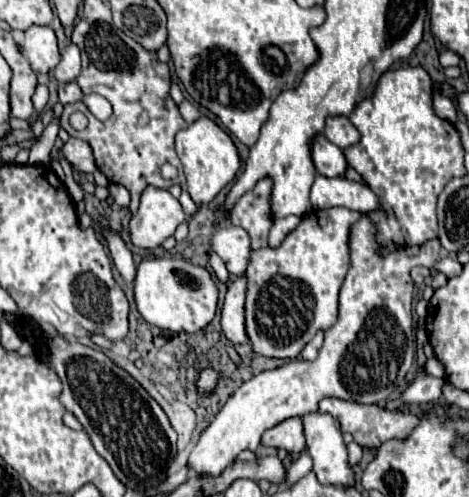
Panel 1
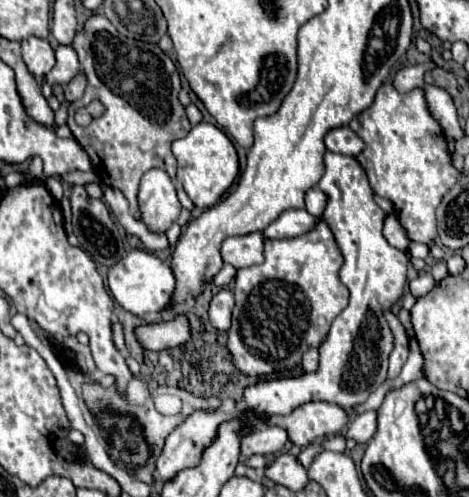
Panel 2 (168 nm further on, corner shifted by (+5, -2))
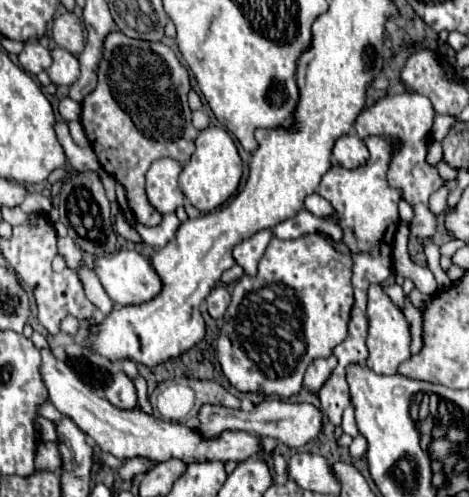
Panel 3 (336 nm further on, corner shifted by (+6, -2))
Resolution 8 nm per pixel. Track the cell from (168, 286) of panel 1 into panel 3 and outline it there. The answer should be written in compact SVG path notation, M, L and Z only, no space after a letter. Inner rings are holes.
M120 249L116 255L96 259L94 271L108 297L118 305L142 305L144 301L152 301L152 297L156 297L162 289L160 275L152 269L150 261L134 249Z

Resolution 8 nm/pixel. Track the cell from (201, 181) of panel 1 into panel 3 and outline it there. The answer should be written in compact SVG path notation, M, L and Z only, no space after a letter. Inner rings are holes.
M210 125L202 129L194 143L196 143L196 149L180 173L180 189L198 211L208 213L220 207L238 189L238 183L242 177L242 159L238 155L238 149L230 133L222 127Z

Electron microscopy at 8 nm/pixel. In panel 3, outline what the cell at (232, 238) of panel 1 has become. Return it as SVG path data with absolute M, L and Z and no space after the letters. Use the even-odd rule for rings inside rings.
M258 231L256 235L252 235L250 239L242 241L240 245L236 245L234 249L234 261L248 273L248 275L256 275L256 265L262 259L268 243L272 239L272 231Z

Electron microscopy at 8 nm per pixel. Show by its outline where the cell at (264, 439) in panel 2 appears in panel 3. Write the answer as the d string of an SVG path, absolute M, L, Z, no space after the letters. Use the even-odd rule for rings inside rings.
M42 349L42 357L44 357L42 359L44 385L48 389L50 401L56 405L56 409L60 409L60 413L64 413L68 419L72 419L102 451L108 451L120 459L148 457L148 461L158 463L158 461L176 457L186 463L210 461L210 459L240 463L240 461L250 459L254 453L262 453L260 435L252 435L252 433L244 433L244 431L226 431L218 439L206 441L192 427L162 421L154 415L144 413L140 407L116 409L116 405L112 405L108 399L98 397L84 381L80 381L78 375L72 373L72 369L66 363L54 359L54 355L50 351Z

